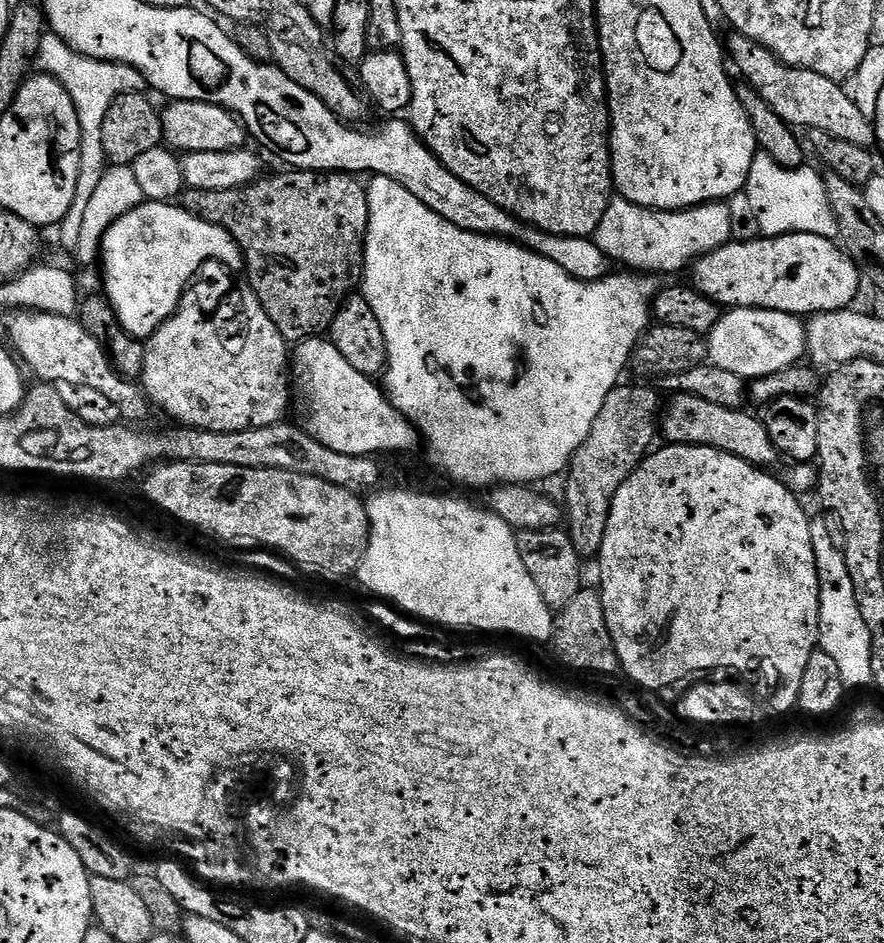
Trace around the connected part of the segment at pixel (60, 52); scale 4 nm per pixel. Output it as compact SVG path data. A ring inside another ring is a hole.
M51 30L45 31L44 37L40 39L34 64L43 75L53 76L58 82L62 82L74 106L81 110L87 108L103 110L110 106L110 102L114 102L114 98L122 94L149 91L147 80L137 68L131 68L128 64L111 64L108 60L95 60L78 54L63 38Z

